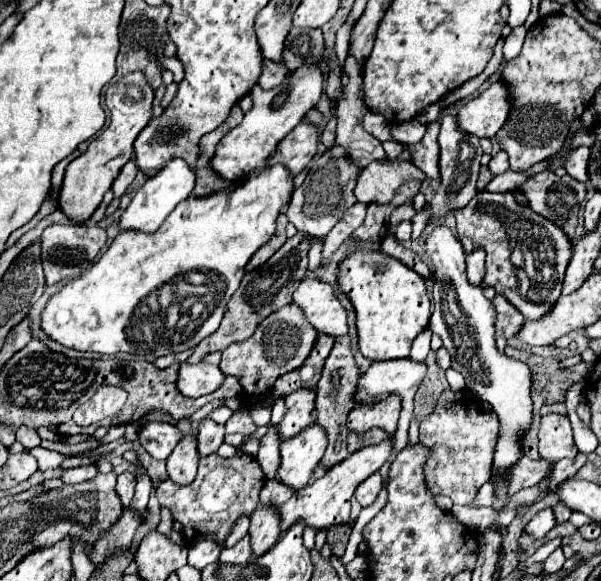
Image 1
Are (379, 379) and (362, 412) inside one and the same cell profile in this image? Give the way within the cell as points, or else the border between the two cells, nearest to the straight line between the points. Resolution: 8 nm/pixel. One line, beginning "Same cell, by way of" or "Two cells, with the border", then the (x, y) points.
Two cells, with the border (356, 402), (377, 402), (385, 400), (389, 395), (392, 394), (400, 395), (402, 399), (400, 419), (398, 420), (396, 433), (392, 434)

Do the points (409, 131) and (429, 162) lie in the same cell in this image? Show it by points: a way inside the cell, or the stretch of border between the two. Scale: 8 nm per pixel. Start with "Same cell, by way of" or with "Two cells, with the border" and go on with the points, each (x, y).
Two cells, with the border (407, 147), (410, 145), (415, 145), (419, 143), (421, 139), (423, 139), (425, 133), (427, 132), (427, 125)

